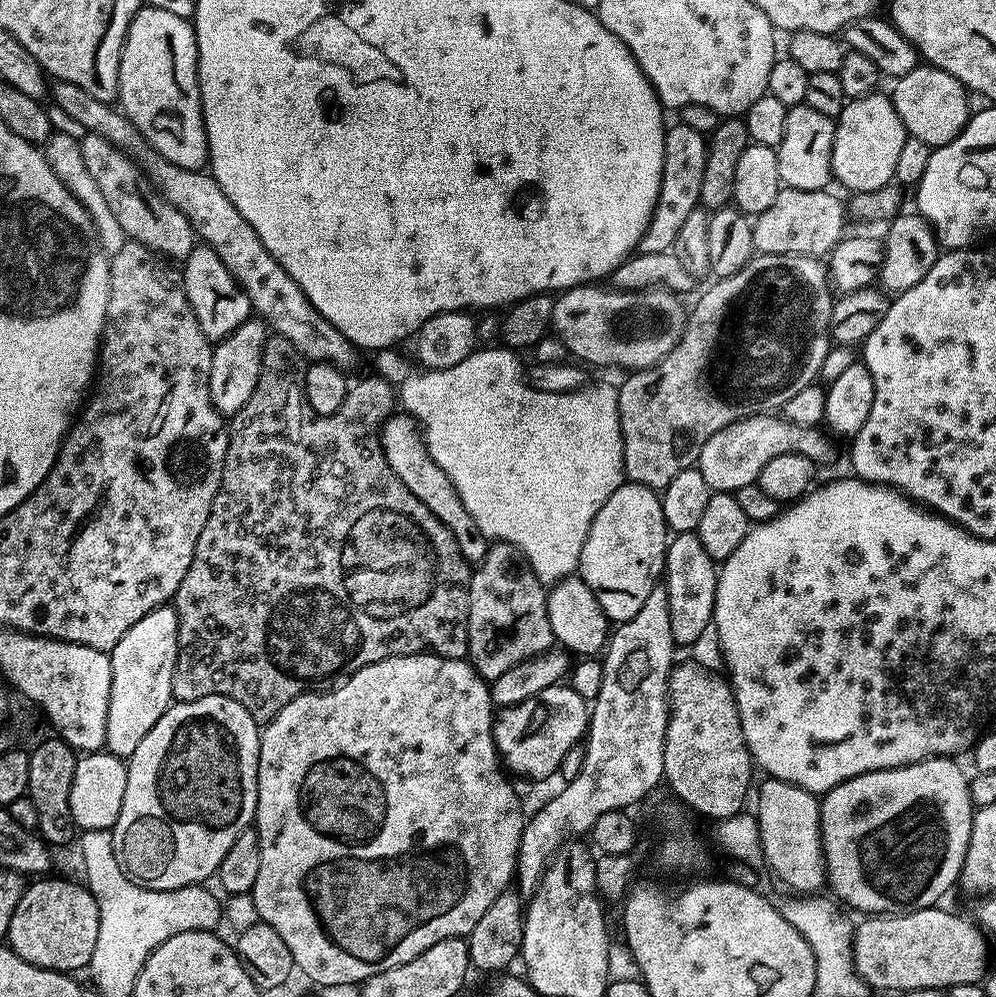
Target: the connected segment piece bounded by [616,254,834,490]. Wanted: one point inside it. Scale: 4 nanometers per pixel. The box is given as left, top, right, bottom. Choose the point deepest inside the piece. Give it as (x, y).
(731, 362)

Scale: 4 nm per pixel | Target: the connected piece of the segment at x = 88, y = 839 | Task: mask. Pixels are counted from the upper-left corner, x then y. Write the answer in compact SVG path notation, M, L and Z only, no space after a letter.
M81 831L80 856L84 859L86 887L100 907L98 946L94 946L93 961L103 958L112 964L116 956L133 977L142 974L142 966L162 942L183 932L216 932L225 919L222 900L204 884L191 884L178 890L154 890L137 884L120 867L111 831Z

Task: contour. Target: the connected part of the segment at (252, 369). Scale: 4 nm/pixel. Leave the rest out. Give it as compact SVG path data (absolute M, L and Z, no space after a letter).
M249 318L242 326L238 326L238 330L213 347L208 389L212 405L220 411L221 416L231 418L242 410L242 406L246 406L246 402L250 402L250 394L254 394L260 372L264 369L262 354L269 335L270 329L263 320Z

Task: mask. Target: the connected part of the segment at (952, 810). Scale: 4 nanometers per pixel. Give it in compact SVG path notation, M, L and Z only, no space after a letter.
M935 756L929 760L923 760L917 764L907 764L901 768L891 768L890 770L878 770L877 772L867 772L862 774L858 778L850 778L846 782L842 782L838 786L834 786L829 792L823 793L822 799L820 800L820 841L824 843L824 867L826 869L826 884L830 889L832 887L831 895L835 897L841 905L849 904L856 912L864 912L860 914L867 914L868 916L886 916L889 914L895 914L897 912L913 912L919 908L930 908L933 907L937 902L943 901L940 900L944 895L947 894L951 888L954 888L954 885L959 881L960 871L964 865L964 859L966 858L966 846L970 846L970 830L972 829L972 814L974 811L974 805L972 799L970 798L970 792L968 790L968 781L969 779L964 776L962 769L956 765L957 761L955 759L949 758L947 756Z

